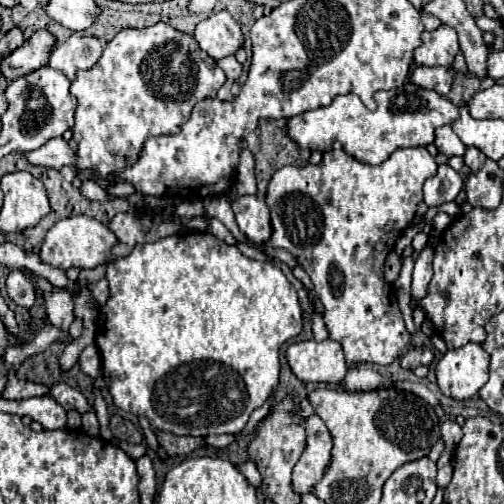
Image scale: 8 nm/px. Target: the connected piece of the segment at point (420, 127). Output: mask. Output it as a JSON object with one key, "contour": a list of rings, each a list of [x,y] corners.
{"contour":[[[410,80],[402,88],[382,90],[374,98],[376,98],[378,106],[376,106],[374,112],[370,112],[370,110],[366,110],[366,106],[362,104],[362,100],[356,94],[336,96],[330,106],[316,108],[316,110],[310,110],[310,112],[304,112],[304,114],[298,114],[298,116],[290,118],[290,122],[288,122],[288,136],[298,146],[310,148],[310,150],[318,150],[318,152],[324,152],[326,148],[332,148],[332,144],[338,140],[344,146],[344,150],[350,156],[354,156],[356,160],[366,162],[366,164],[382,164],[394,150],[400,150],[400,148],[426,148],[426,146],[434,144],[436,128],[452,124],[460,116],[458,106],[452,104],[448,98],[440,96],[434,90],[424,90],[424,88],[416,86],[414,82],[410,82]]]}

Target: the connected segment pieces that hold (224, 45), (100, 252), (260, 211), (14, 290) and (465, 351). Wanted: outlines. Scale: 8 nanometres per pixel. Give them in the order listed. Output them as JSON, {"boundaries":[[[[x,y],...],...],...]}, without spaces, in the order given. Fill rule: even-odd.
{"boundaries":[[[[226,10],[202,20],[196,26],[194,38],[198,40],[200,48],[214,60],[234,56],[244,44],[240,24]]],[[[72,216],[72,218],[60,220],[48,230],[40,250],[40,260],[64,272],[70,268],[96,268],[106,262],[110,248],[114,244],[116,244],[116,236],[108,230],[106,224],[98,220],[90,220],[88,216]]],[[[236,196],[230,204],[240,232],[252,242],[266,242],[272,228],[264,200],[258,200],[256,196]]],[[[12,270],[8,280],[6,280],[6,288],[8,288],[8,296],[24,308],[32,308],[36,304],[36,290],[32,286],[32,282],[20,272],[20,270]]],[[[476,342],[448,350],[436,366],[440,392],[454,400],[474,398],[488,380],[488,362],[490,356]]]]}

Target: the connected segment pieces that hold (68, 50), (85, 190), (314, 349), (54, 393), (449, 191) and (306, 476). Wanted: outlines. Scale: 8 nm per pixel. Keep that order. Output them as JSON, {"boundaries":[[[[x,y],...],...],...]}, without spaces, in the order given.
{"boundaries":[[[[74,34],[52,50],[48,66],[64,72],[70,80],[74,80],[78,70],[92,68],[100,56],[102,56],[102,42],[98,38]]],[[[92,180],[82,182],[80,192],[82,192],[86,198],[90,198],[90,200],[108,200],[108,198],[110,198],[110,196],[104,192],[104,188],[100,188],[98,184],[94,184]]],[[[304,340],[290,344],[286,360],[296,378],[302,382],[340,384],[348,372],[342,346],[334,340]]],[[[56,384],[50,388],[50,398],[54,398],[58,404],[62,404],[66,410],[76,410],[80,414],[94,412],[94,408],[88,404],[84,394],[80,390],[74,390],[68,384]]],[[[438,166],[436,176],[424,182],[424,202],[428,206],[440,206],[452,202],[462,190],[462,178],[450,166]]],[[[314,414],[314,416],[306,418],[306,434],[308,434],[306,450],[300,456],[298,464],[294,466],[294,490],[300,492],[300,494],[314,492],[314,486],[322,480],[322,476],[326,474],[326,468],[332,462],[332,436],[330,436],[330,432],[328,432],[328,428],[326,428],[326,424],[322,422],[320,416]]]]}

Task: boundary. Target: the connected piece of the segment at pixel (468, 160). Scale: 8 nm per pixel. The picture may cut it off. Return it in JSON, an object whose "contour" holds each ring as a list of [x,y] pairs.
{"contour":[[[466,148],[466,154],[464,154],[464,164],[470,168],[472,174],[476,174],[482,164],[486,162],[486,156],[478,150],[478,148]]]}

